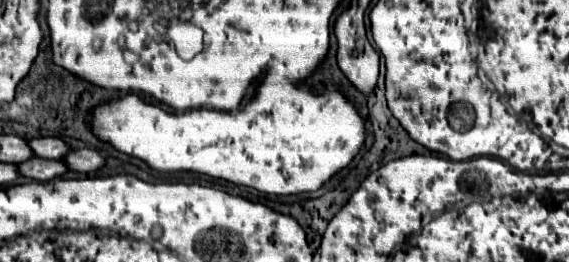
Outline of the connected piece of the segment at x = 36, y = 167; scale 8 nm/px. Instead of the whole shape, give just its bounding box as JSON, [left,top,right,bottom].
[17,157,67,181]

